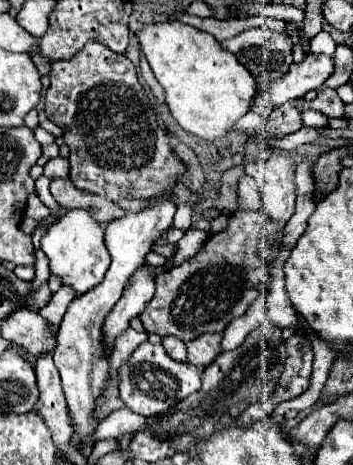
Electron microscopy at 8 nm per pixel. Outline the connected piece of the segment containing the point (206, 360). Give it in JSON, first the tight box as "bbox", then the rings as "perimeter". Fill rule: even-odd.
{"bbox":[187,334,221,366],"perimeter":[[[203,334],[187,342],[187,352],[195,366],[209,366],[221,354],[221,334]]]}

